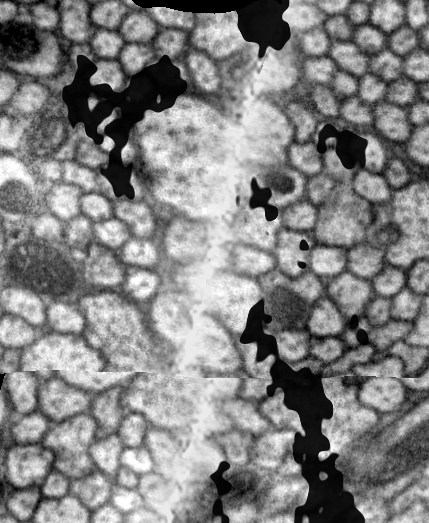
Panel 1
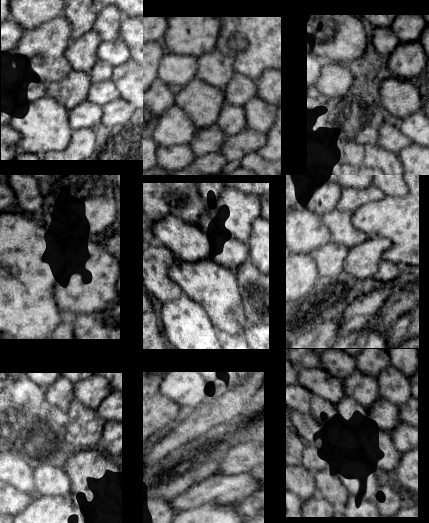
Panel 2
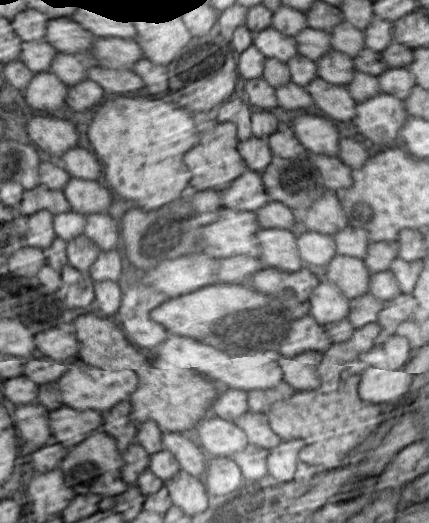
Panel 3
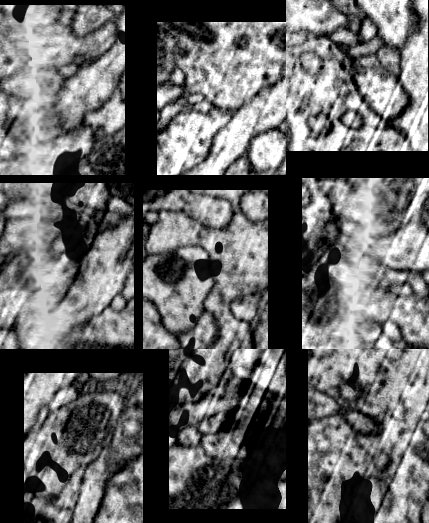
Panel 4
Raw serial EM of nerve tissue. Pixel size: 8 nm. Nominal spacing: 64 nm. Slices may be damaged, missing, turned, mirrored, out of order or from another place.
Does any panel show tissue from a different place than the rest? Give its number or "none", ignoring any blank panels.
4

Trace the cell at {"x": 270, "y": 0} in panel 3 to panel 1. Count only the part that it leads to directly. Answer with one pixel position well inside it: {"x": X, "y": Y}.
{"x": 359, "y": 13}

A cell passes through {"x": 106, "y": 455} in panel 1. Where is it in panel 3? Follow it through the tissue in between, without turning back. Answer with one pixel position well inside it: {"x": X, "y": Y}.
{"x": 138, "y": 461}

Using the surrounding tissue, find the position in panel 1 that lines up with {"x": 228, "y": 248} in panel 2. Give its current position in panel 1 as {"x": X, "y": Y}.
{"x": 255, "y": 259}

